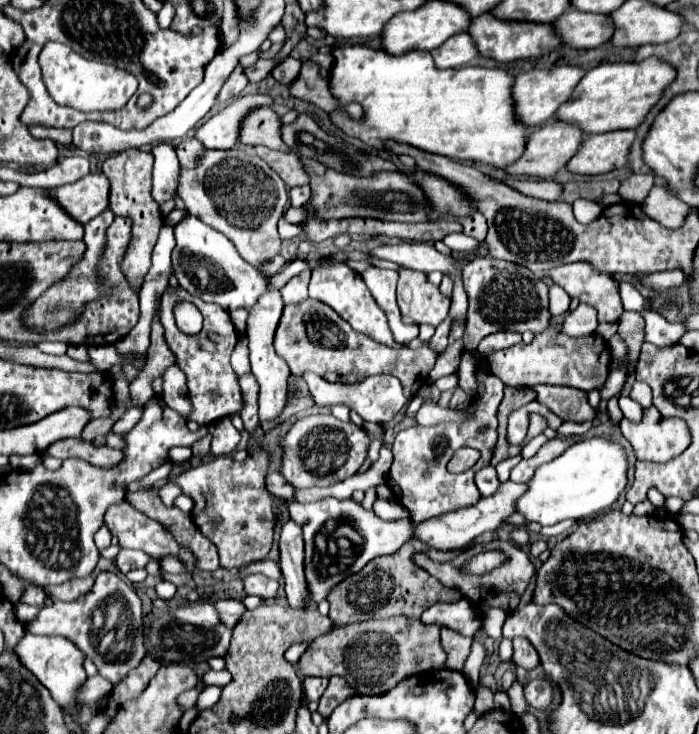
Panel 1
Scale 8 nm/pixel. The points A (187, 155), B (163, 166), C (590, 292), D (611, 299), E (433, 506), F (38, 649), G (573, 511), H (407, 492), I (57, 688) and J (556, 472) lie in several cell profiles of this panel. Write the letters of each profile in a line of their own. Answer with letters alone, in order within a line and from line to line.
A
B
C D
E H
F I
G J

